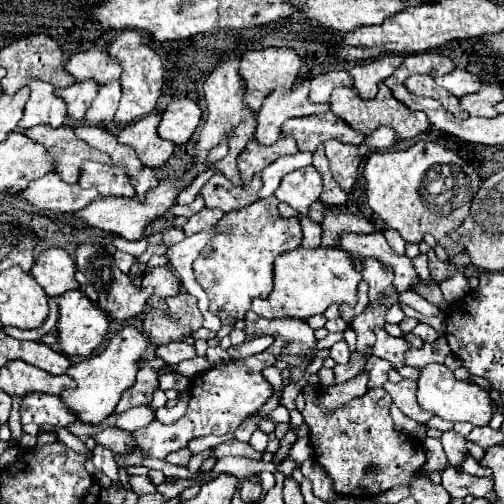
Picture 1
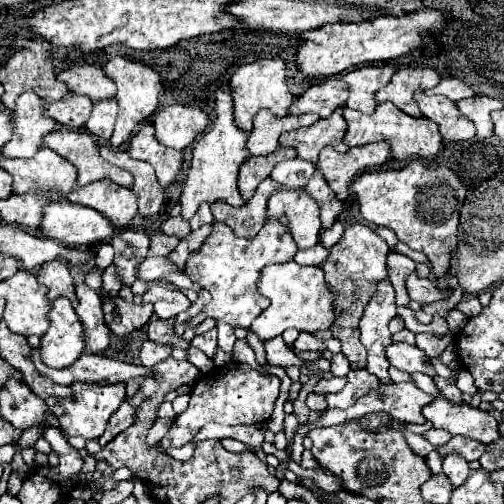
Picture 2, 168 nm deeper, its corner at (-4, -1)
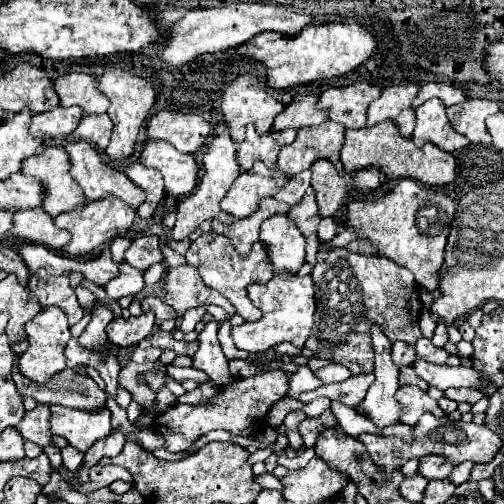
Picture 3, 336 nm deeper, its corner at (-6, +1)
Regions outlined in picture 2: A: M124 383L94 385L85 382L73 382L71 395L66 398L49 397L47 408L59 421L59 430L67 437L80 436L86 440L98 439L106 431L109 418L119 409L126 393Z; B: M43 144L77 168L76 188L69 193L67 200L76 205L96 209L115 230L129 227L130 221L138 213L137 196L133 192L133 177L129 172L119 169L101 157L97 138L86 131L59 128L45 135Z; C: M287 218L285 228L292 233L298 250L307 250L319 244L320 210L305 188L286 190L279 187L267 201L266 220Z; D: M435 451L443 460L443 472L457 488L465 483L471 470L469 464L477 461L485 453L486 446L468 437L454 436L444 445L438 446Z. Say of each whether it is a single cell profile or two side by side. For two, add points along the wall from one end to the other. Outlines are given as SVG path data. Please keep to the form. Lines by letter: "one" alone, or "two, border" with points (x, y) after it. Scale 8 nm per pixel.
A: one
B: two, border (76, 186), (108, 178), (132, 190)
C: one
D: two, border (444, 460), (451, 452), (454, 452), (469, 463)

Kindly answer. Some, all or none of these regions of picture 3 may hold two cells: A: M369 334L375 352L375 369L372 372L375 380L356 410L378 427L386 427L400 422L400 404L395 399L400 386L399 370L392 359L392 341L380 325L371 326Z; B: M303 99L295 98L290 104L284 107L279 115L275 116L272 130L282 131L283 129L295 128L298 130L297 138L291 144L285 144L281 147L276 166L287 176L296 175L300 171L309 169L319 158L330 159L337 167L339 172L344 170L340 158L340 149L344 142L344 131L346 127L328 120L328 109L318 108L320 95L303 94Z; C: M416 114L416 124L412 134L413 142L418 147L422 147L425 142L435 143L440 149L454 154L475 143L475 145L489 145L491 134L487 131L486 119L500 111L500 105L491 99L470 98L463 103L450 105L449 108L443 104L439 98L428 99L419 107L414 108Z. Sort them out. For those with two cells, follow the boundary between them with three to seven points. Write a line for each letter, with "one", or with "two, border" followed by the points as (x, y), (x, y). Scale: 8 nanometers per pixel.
A: one
B: two, border (328, 120), (324, 120), (318, 125), (303, 126), (298, 130)
C: two, border (448, 108), (446, 115), (450, 123), (468, 138)

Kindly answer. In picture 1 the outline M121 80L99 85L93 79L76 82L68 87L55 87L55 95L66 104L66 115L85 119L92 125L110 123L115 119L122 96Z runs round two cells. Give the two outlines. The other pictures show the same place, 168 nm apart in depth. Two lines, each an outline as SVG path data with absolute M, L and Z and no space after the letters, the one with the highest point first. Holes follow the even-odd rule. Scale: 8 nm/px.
M93 79L76 82L68 87L55 87L55 95L61 97L66 104L66 115L73 119L83 119L85 111L99 93L100 85Z
M115 79L112 82L100 85L99 93L85 111L85 120L92 125L101 125L102 123L110 123L115 119L115 113L122 96L120 83L120 79Z

